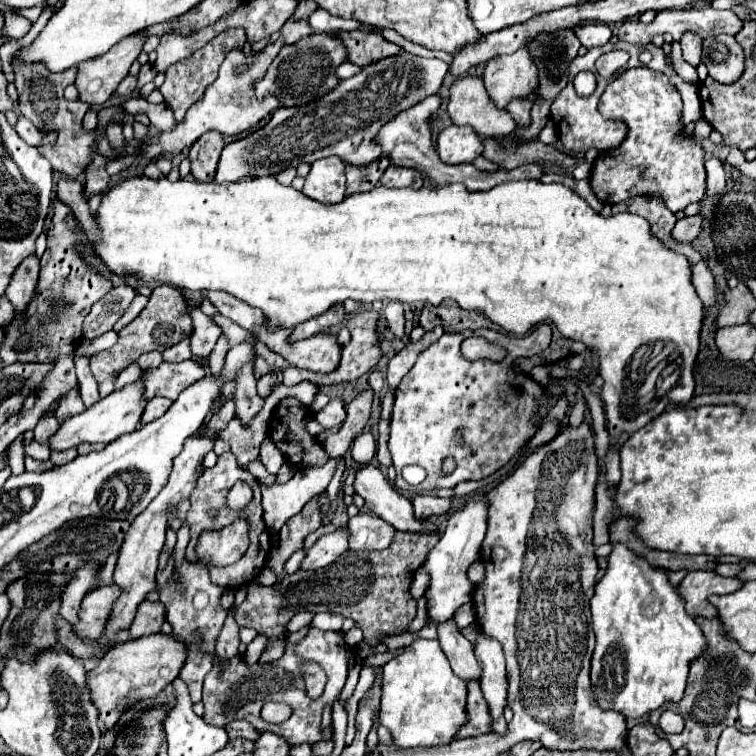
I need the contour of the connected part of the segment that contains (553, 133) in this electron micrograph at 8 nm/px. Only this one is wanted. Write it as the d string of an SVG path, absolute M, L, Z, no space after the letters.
M548 120L546 126L542 128L542 132L540 132L540 142L542 142L542 144L554 144L554 142L558 142L558 128L554 126L552 120Z

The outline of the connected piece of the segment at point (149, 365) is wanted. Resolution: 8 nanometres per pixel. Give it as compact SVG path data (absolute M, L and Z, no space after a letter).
M153 351L141 355L137 360L134 361L141 369L150 370L156 368L163 362L162 355L158 351Z

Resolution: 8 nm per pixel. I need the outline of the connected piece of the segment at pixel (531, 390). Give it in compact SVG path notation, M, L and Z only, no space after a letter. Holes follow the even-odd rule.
M540 324L526 336L506 336L498 330L462 330L462 332L444 332L440 340L430 344L418 354L416 364L410 368L408 376L396 388L396 404L390 420L390 452L396 468L396 488L400 492L422 494L436 488L454 488L462 480L482 480L510 462L516 450L536 434L538 426L534 424L534 414L540 404L548 402L550 412L542 420L564 420L568 410L568 400L550 400L544 394L544 388L526 374L516 374L512 362L520 354L538 354L552 340L552 328ZM468 336L484 336L492 344L506 348L506 358L500 362L494 360L476 360L470 362L462 356L460 344ZM462 432L462 436L452 442L450 438ZM452 456L456 460L456 470L448 476L440 476L442 460ZM408 464L422 466L426 470L426 480L418 486L410 486L402 478L402 468Z

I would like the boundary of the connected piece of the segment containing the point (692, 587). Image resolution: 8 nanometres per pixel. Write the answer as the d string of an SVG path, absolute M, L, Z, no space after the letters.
M692 570L686 574L686 578L678 584L678 594L684 600L686 612L696 618L716 618L716 608L708 604L710 594L730 594L738 590L742 582L738 578L722 578L716 572L710 570Z

